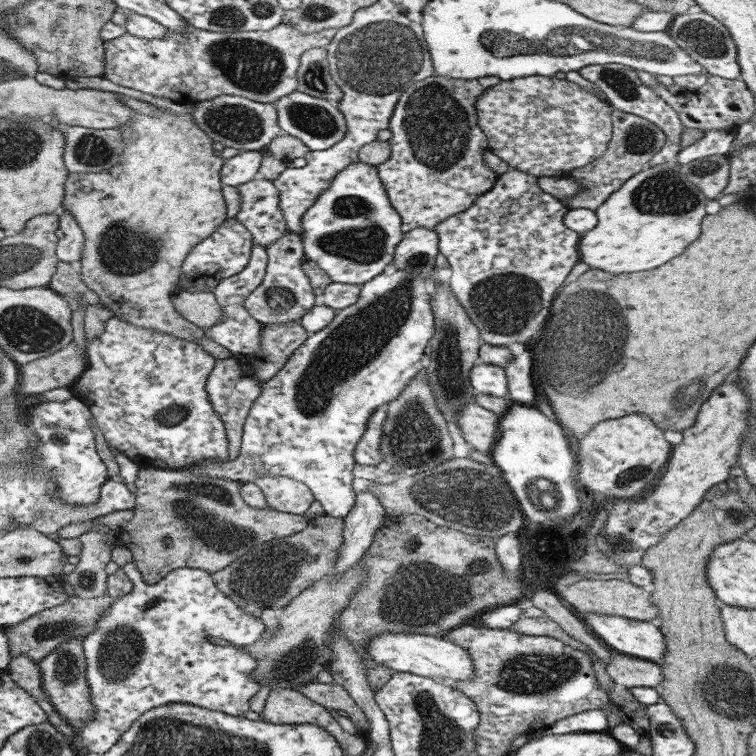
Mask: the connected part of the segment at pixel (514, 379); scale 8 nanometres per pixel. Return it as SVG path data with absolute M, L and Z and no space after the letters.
M526 345L526 349L521 354L514 355L503 368L508 379L509 399L512 402L536 406L532 366L533 358Z

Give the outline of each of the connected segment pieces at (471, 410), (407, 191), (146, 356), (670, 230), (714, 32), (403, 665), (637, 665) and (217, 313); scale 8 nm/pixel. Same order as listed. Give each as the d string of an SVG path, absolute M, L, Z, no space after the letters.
M469 402L460 408L457 420L466 442L476 450L489 454L499 437L500 417L476 402Z
M435 74L411 84L400 95L388 126L388 130L392 131L392 138L388 141L391 155L377 170L391 205L401 216L403 234L415 228L433 228L443 220L464 212L481 194L492 190L498 176L482 159L482 153L489 150L490 145L486 135L478 127L476 100L487 88L500 81L498 76L464 80Z
M116 317L107 320L103 331L87 345L86 369L71 390L87 403L106 442L139 467L182 469L199 460L229 458L229 440L219 414L210 402L206 381L217 359L194 341L170 333L139 327Z
M677 157L662 165L645 168L638 172L595 210L598 224L596 228L584 233L578 242L580 262L586 262L590 268L606 270L610 274L624 274L624 272L640 272L652 270L670 258L682 254L690 242L700 236L700 222L704 218L706 196L696 188L695 184L688 181L685 167L678 165Z
M701 11L695 14L686 12L676 15L666 31L698 64L707 70L710 76L721 76L728 80L740 78L741 66L738 62L737 46L729 29L711 14Z
M380 633L368 642L368 655L382 667L388 667L396 673L412 673L432 677L440 682L458 682L471 679L473 675L472 659L466 649L456 646L446 638L416 633Z
M621 653L612 654L610 664L605 669L616 685L626 688L658 689L663 679L660 665Z
M187 290L171 295L173 307L186 319L206 329L223 319L214 290L188 292Z

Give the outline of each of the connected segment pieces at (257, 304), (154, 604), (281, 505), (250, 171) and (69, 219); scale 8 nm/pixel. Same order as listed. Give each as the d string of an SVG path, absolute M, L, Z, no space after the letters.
M289 229L284 237L267 248L267 267L263 283L259 284L244 301L248 314L254 320L264 325L298 321L314 306L315 295L308 276L301 267L304 260L301 236Z
M130 561L124 564L124 572L132 582L132 592L120 596L112 603L106 616L100 618L98 628L81 640L87 661L86 677L89 684L94 720L86 722L80 736L88 740L88 752L105 753L110 750L130 728L151 708L171 702L193 704L230 716L243 716L250 709L248 701L260 690L261 684L251 677L256 659L236 646L216 646L206 640L208 626L224 626L226 622L246 622L246 626L264 626L261 619L244 612L232 598L224 596L213 582L209 572L197 568L171 570L157 584L146 584L141 572Z
M268 473L255 478L270 509L303 515L315 498L313 492L299 480L275 477Z
M259 151L239 152L228 158L220 170L220 181L223 185L235 186L257 178L263 156Z
M60 208L57 213L59 228L62 229L65 238L58 240L55 253L60 261L75 267L80 263L80 257L83 254L85 236L70 211Z

